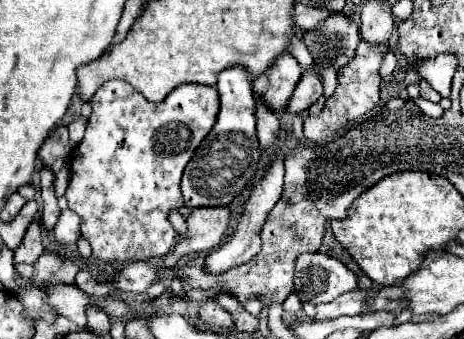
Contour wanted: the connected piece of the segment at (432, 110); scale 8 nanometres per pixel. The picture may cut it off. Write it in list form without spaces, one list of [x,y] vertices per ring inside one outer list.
[[[416,98],[414,102],[416,102],[416,106],[418,106],[418,108],[420,108],[420,110],[422,110],[426,116],[432,116],[432,118],[440,118],[440,114],[444,112],[440,104],[428,102],[428,100],[424,100],[424,98]]]

